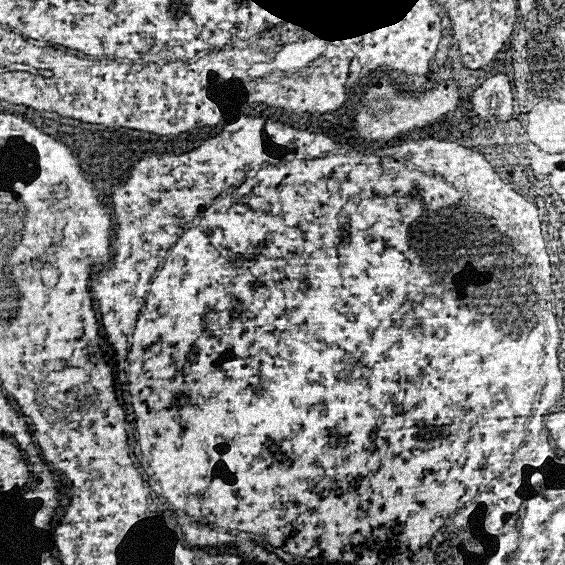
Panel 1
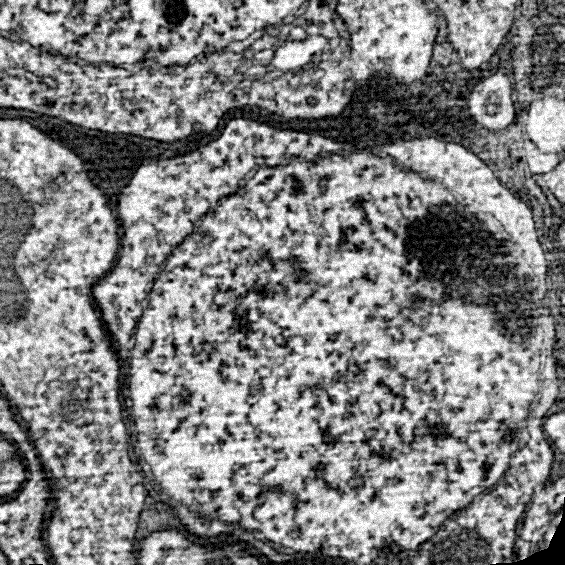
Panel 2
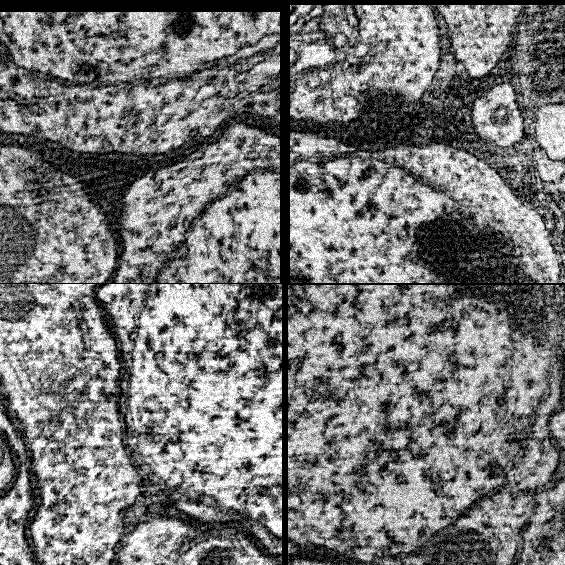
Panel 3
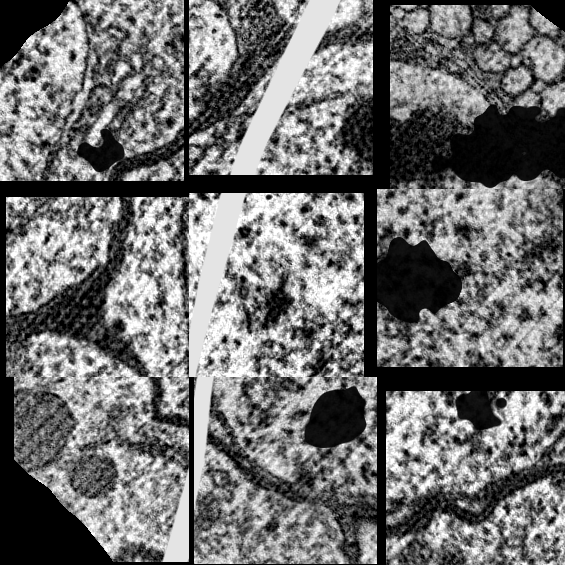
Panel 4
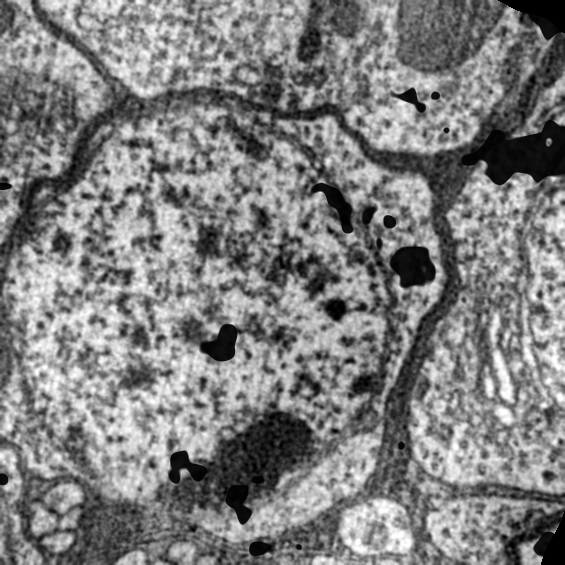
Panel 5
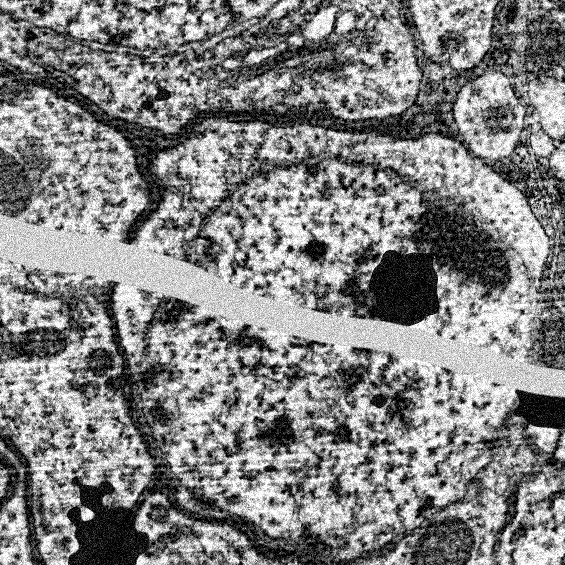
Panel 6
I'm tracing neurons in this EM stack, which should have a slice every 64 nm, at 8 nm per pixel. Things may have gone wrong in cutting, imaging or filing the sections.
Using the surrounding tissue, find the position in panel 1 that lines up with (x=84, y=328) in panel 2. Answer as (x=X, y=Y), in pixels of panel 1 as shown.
(x=84, y=329)

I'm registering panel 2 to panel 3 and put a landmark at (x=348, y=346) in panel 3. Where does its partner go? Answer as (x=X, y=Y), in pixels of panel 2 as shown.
(x=340, y=344)

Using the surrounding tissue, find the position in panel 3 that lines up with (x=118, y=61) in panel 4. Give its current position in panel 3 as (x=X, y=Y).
(x=333, y=28)

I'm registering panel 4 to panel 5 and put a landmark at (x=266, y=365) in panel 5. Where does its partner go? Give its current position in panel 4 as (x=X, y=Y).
(x=335, y=223)

